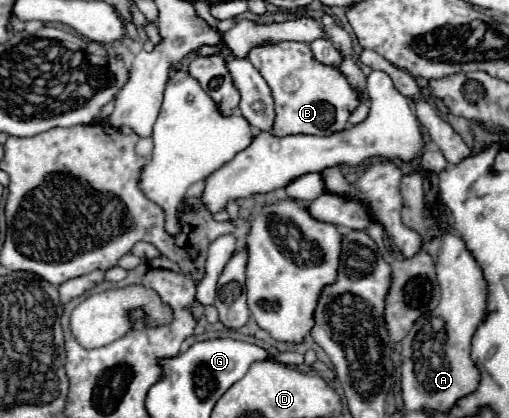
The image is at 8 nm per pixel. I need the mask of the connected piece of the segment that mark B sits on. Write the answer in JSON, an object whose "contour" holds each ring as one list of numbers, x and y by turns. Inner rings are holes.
{"contour":[[284,40,278,44,258,44,248,52,248,60,254,64,254,68,262,74,262,78,268,82,272,96,274,96,274,108,276,108,276,120,272,134,274,136,288,136,288,134,322,134,328,136,332,132,344,130,350,112,360,104,360,96,356,90,350,88,348,80,338,68,324,66,312,58,310,46,304,42,292,42]]}

